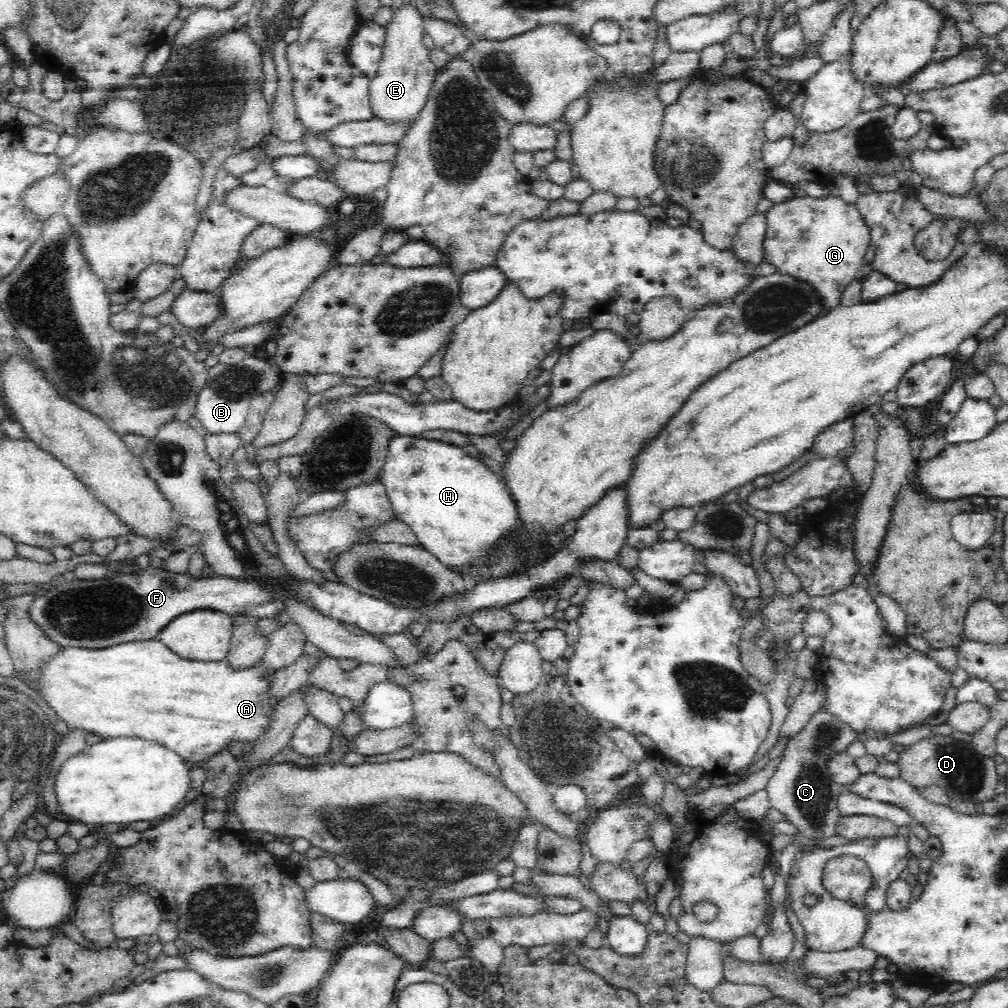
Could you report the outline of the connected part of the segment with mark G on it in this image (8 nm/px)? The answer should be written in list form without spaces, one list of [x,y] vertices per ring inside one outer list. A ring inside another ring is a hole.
[[[839,196],[794,197],[792,200],[774,204],[765,212],[766,232],[763,240],[764,258],[775,266],[777,272],[797,278],[809,285],[819,297],[819,302],[825,310],[841,305],[842,292],[850,285],[858,270],[862,268],[864,254],[871,244],[870,229],[868,229],[855,204],[844,202]]]

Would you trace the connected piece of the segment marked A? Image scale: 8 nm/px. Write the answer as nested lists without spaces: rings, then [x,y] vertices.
[[[158,638],[145,641],[123,642],[114,646],[92,650],[70,646],[44,666],[41,691],[44,700],[69,728],[94,732],[103,738],[138,736],[162,742],[177,751],[183,759],[203,765],[230,742],[257,742],[264,736],[280,700],[272,694],[276,670],[262,663],[245,669],[234,669],[228,659],[204,662],[183,659]]]

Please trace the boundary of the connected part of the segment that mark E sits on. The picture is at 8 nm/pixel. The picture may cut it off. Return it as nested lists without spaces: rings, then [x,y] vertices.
[[[403,3],[393,12],[385,27],[385,45],[379,69],[369,84],[369,100],[373,105],[374,117],[388,123],[408,121],[410,124],[419,117],[439,72],[430,61],[429,50],[422,43],[424,33],[422,14],[412,4]]]

